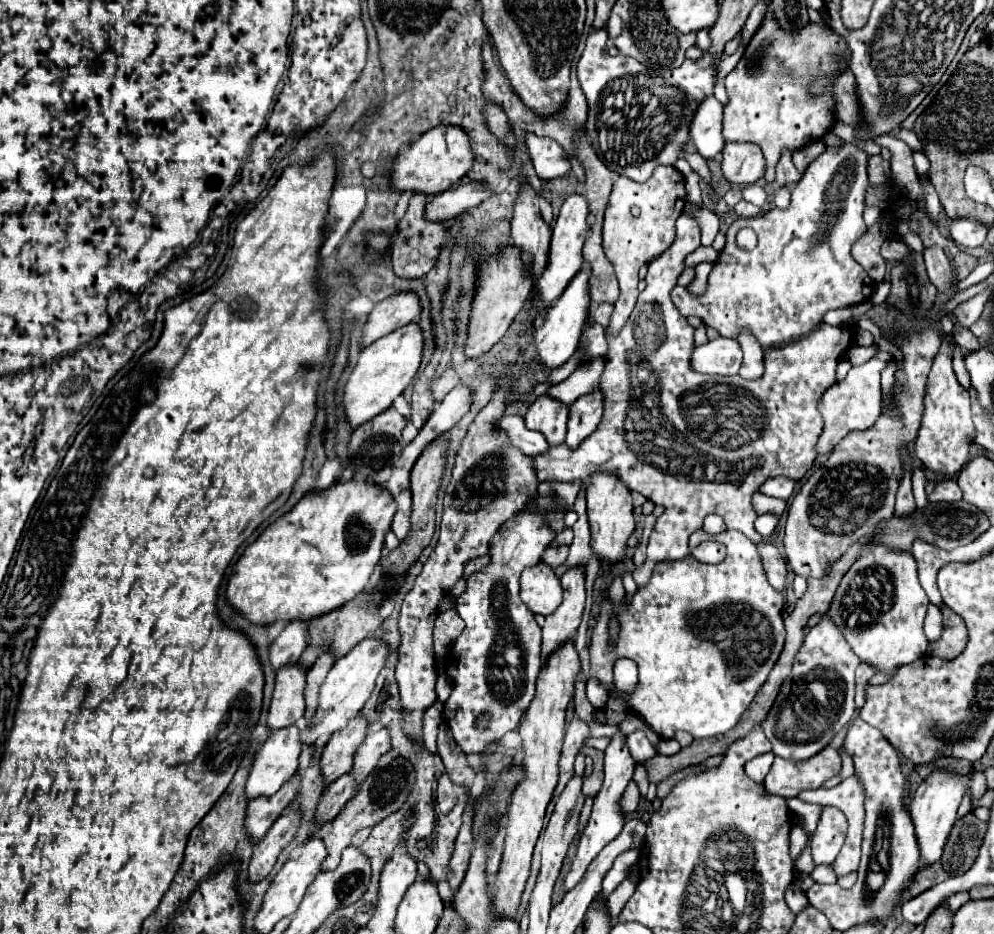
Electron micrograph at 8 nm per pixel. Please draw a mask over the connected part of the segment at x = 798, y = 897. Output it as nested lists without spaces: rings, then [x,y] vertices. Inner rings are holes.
[[[791,884],[785,892],[785,901],[793,913],[801,912],[807,905],[808,899],[798,885]]]

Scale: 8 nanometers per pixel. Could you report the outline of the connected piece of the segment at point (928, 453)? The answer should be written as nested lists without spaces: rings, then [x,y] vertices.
[[[947,333],[943,337],[941,349],[935,355],[933,369],[929,373],[927,381],[927,393],[925,393],[925,415],[921,421],[919,437],[913,447],[913,455],[931,471],[935,473],[947,473],[955,475],[967,461],[969,453],[969,443],[967,437],[975,437],[975,427],[971,421],[971,407],[969,407],[969,393],[959,385],[951,359],[953,359],[953,349],[951,345],[955,343],[955,333]]]

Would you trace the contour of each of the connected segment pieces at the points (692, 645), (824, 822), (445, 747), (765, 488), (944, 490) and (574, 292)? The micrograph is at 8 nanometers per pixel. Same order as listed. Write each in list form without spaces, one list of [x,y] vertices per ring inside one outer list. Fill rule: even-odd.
[[[695,531],[689,537],[689,549],[697,547],[703,541],[721,541],[727,547],[725,559],[717,565],[705,565],[693,557],[679,561],[661,561],[659,565],[655,565],[649,583],[643,589],[637,589],[631,601],[621,599],[617,603],[611,603],[609,597],[603,599],[601,613],[589,645],[589,655],[591,655],[589,677],[597,679],[611,695],[615,695],[615,683],[613,683],[615,661],[627,657],[637,663],[639,683],[635,691],[631,695],[623,695],[623,699],[627,703],[627,709],[641,715],[645,723],[663,739],[673,739],[677,731],[687,731],[695,739],[703,739],[733,729],[743,711],[757,695],[759,687],[765,683],[785,643],[785,627],[783,627],[785,597],[769,585],[755,543],[743,537],[743,533],[735,531],[723,531],[719,535],[707,535],[705,531]],[[611,615],[615,615],[619,623],[619,633],[615,641],[611,641],[609,637]]]
[[[823,807],[819,825],[811,837],[815,865],[833,865],[847,835],[847,819],[837,807]]]
[[[441,723],[441,727],[439,727],[437,743],[439,743],[439,755],[447,767],[449,777],[459,785],[471,787],[475,781],[475,773],[467,763],[467,755],[459,749],[459,745],[455,743],[455,739],[445,723]]]
[[[773,477],[773,479],[767,479],[759,491],[763,495],[769,495],[769,497],[777,497],[777,499],[783,499],[785,503],[791,499],[793,491],[795,491],[795,481],[787,479],[787,477]]]
[[[941,479],[929,495],[929,501],[961,501],[961,497],[961,489],[953,479]]]
[[[579,271],[579,275],[567,285],[567,289],[563,291],[563,295],[553,303],[553,307],[547,311],[545,323],[535,329],[535,351],[537,351],[537,363],[541,363],[547,369],[559,369],[563,367],[575,353],[581,331],[583,331],[583,323],[589,319],[589,307],[591,307],[591,299],[589,299],[589,275],[591,271]]]

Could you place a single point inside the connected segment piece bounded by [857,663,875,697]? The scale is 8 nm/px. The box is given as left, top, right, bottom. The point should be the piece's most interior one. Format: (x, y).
(864, 673)

